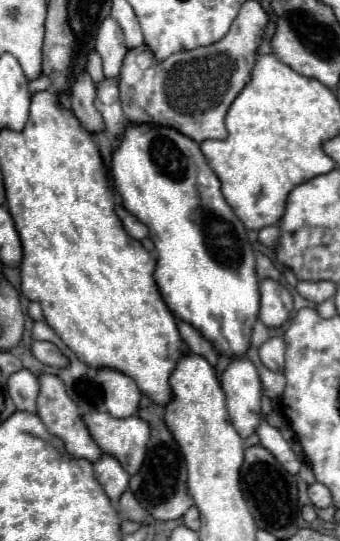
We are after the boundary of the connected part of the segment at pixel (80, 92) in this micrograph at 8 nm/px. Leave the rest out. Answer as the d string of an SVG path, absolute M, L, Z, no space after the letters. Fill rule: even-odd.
M83 72L75 78L75 84L73 84L71 110L89 134L103 132L103 118L97 112L97 108L93 106L93 102L95 102L95 84L91 82L89 74Z

